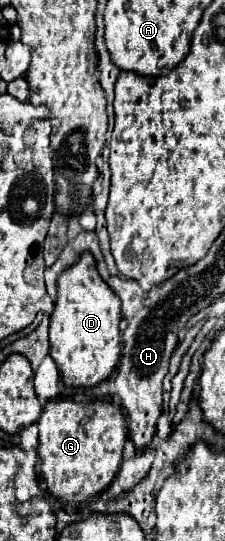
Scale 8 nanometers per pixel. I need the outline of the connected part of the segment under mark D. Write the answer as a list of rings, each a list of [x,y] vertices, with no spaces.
[[[83,253],[71,269],[61,273],[57,289],[59,293],[49,323],[49,355],[67,387],[95,387],[111,377],[121,359],[121,301],[99,277],[91,253]]]

